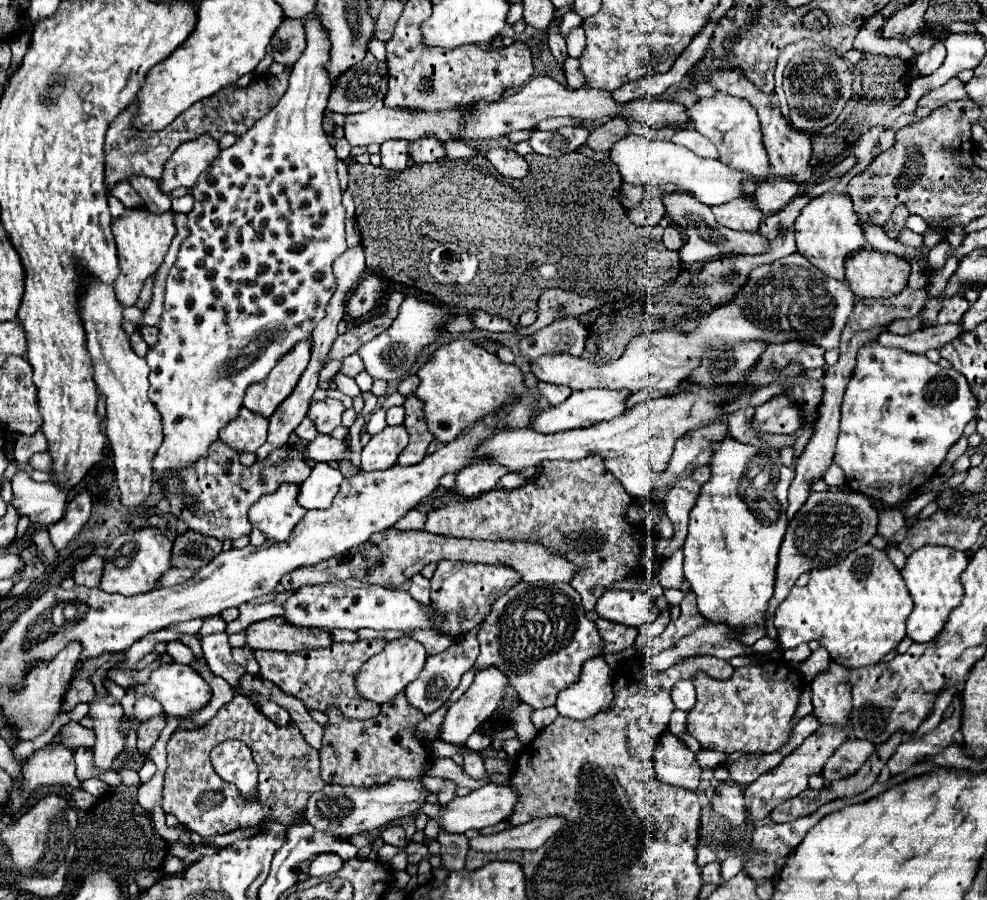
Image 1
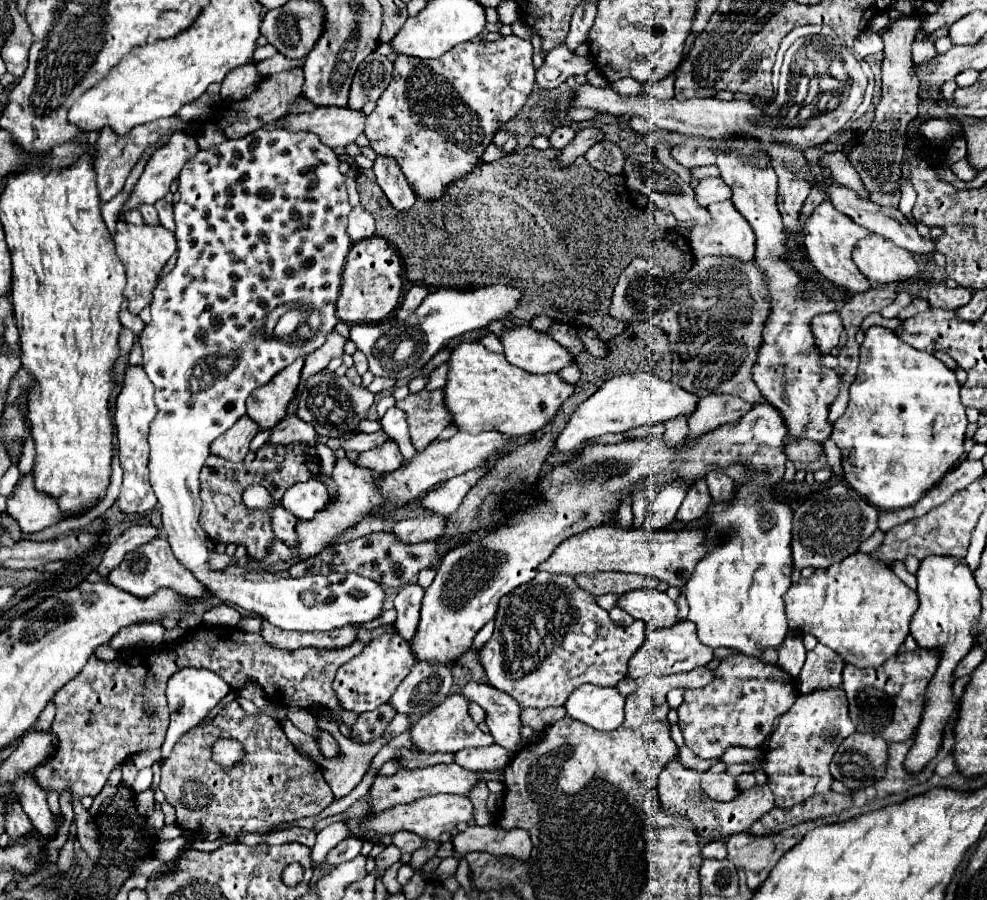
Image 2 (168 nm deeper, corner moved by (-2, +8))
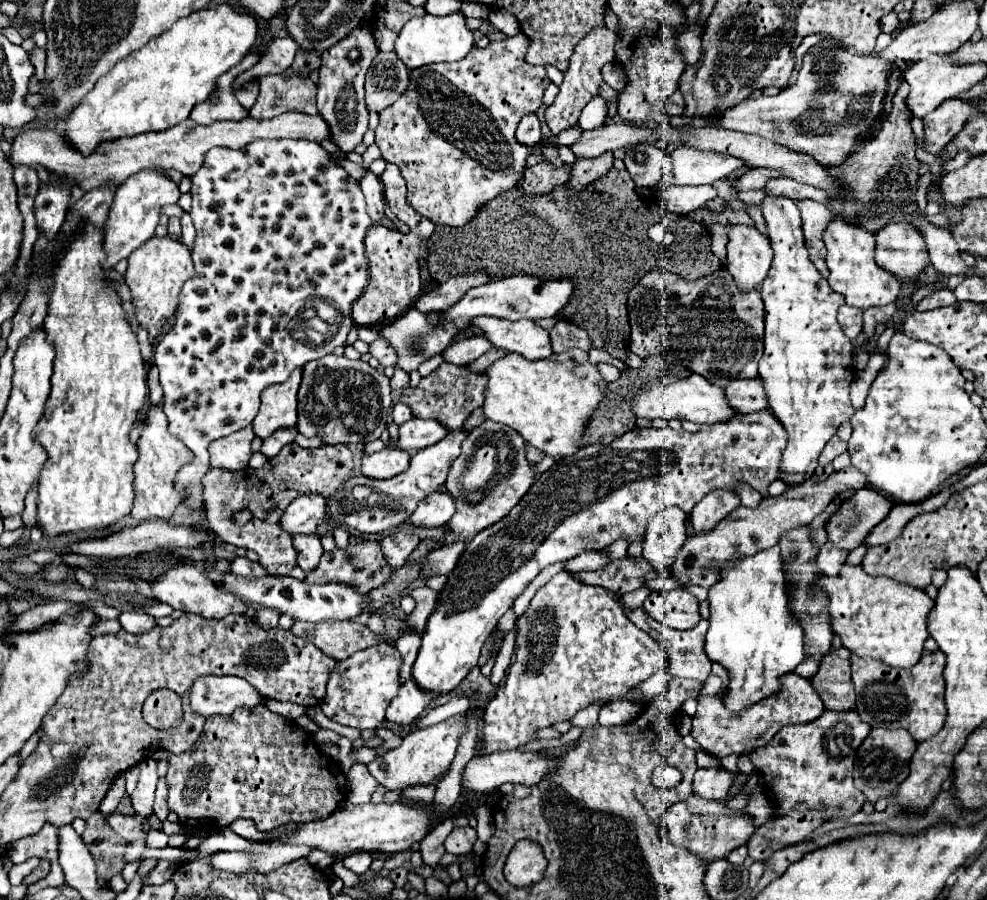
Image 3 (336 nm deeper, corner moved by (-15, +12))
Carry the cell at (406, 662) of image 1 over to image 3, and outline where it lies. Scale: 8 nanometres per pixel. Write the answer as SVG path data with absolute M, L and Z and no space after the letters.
M380 642L366 650L352 654L348 660L340 660L328 680L326 696L322 700L322 712L344 726L352 728L376 728L386 714L388 704L400 690L402 654L396 644Z

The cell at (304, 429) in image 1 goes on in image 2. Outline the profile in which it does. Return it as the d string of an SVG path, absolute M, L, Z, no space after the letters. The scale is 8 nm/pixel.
M297 416L283 418L275 428L271 428L271 436L269 436L269 444L307 442L311 446L317 446L321 458L333 454L333 450L329 450L325 444L317 444L315 440L317 440L317 432L313 430L313 426L307 424L307 422L303 422L303 420L299 420Z

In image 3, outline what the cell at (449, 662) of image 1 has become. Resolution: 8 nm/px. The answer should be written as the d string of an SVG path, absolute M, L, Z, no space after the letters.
M414 678L402 684L398 696L386 710L386 720L394 724L412 724L432 702L432 694L424 692Z

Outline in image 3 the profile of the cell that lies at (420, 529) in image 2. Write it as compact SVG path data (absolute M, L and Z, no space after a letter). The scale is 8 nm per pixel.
M396 530L382 538L382 548L392 568L400 568L408 560L408 556L418 548L418 544L420 538L416 534L410 534L408 530Z

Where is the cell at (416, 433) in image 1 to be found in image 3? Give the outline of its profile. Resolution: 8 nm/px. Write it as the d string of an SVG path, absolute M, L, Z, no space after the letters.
M442 362L440 368L434 370L430 376L422 378L422 382L416 388L408 388L400 396L400 402L410 406L416 418L436 420L448 432L462 428L470 412L482 406L482 400L484 400L484 374L474 374L464 366L446 364L446 362Z

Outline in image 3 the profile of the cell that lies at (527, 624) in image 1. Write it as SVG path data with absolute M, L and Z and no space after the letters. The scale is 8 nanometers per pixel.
M560 572L548 584L538 588L526 612L516 620L516 644L512 662L498 686L496 698L486 706L484 726L484 754L514 750L532 740L534 730L546 728L560 720L570 720L576 710L596 700L618 700L632 686L650 678L664 668L668 658L660 644L644 630L628 620L620 604L620 596L608 588L586 586L572 574Z

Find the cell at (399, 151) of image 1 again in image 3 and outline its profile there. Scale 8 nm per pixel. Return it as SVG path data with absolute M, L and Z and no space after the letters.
M386 164L386 170L382 172L382 182L386 186L386 198L392 208L392 212L398 216L398 220L404 220L410 226L408 234L400 234L397 230L391 230L382 224L370 226L368 236L364 240L366 244L366 258L368 258L368 272L370 282L362 296L354 302L352 318L358 326L376 324L382 320L394 320L396 316L404 314L406 308L410 308L420 294L420 258L426 258L426 238L434 232L434 224L418 214L408 202L408 190L406 180L400 174L400 168L396 164Z

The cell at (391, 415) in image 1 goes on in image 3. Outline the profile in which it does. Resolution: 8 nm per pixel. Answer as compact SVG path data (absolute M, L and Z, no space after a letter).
M398 402L398 404L394 406L394 410L392 410L392 418L394 418L394 422L400 426L400 424L404 424L406 420L412 418L412 410L410 410L406 404Z

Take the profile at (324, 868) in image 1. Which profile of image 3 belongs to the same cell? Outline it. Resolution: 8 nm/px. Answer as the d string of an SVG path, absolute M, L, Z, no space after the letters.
M352 852L352 854L348 854L348 856L342 858L342 864L344 864L348 870L356 872L356 874L366 872L366 870L370 868L370 862L372 862L372 858L370 858L368 852Z

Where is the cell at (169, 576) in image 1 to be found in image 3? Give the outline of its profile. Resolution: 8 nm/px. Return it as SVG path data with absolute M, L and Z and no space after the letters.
M236 556L232 560L232 570L240 576L264 576L264 566L260 562L252 562L246 556Z

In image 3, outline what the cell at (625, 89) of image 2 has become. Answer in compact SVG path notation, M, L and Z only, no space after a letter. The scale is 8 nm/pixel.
M594 96L594 100L590 100L590 104L582 110L582 116L578 120L580 128L598 128L604 124L606 114L608 114L608 106L610 102L606 102L602 96Z

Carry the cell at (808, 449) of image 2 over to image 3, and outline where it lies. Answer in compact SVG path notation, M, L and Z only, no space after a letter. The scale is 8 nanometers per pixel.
M832 436L832 440L828 440L828 444L826 444L824 452L822 452L822 454L820 454L820 458L818 458L820 466L824 468L824 466L832 464L832 460L834 460L836 456L840 456L842 452L846 452L846 444L844 444L838 436Z

